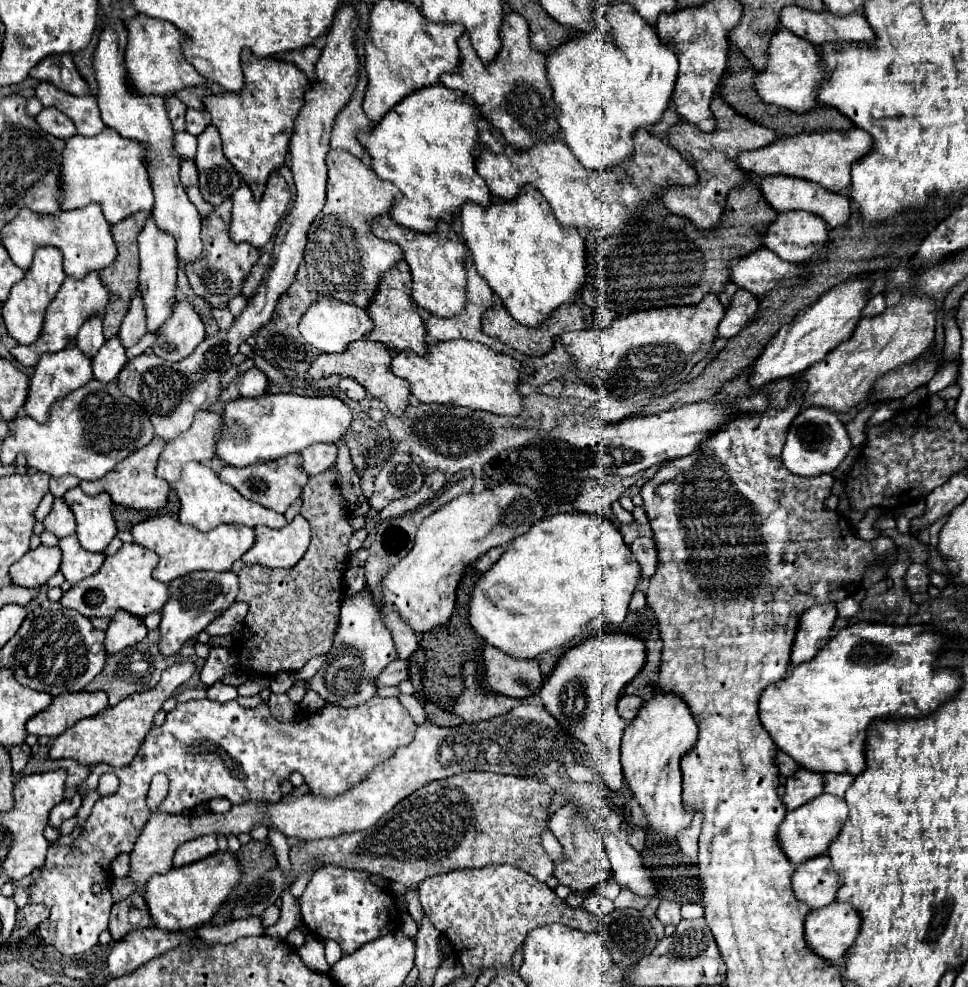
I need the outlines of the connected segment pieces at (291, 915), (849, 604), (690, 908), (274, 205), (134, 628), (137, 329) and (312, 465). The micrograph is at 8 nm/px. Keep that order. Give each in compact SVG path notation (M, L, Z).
M284 892L282 894L282 914L280 914L280 920L266 928L264 934L266 936L272 936L272 938L280 938L284 940L286 934L290 930L294 930L296 926L300 924L300 910L298 910L298 900L290 894L290 892Z
M848 598L844 602L836 602L836 608L838 608L838 616L848 618L848 616L854 616L860 610L860 604L854 598Z
M684 904L682 906L683 919L696 919L704 916L704 908L700 904Z
M272 172L272 176L268 178L264 196L260 202L252 200L252 192L248 186L240 186L234 194L232 194L232 220L230 220L230 238L234 242L248 242L254 248L262 248L274 234L280 218L284 216L286 208L290 202L290 188L286 184L286 180L278 174Z
M116 612L112 618L112 636L106 636L106 652L114 654L128 646L138 644L146 636L146 626L142 618L128 616L128 612Z
M136 288L136 294L128 308L128 316L124 316L122 326L120 326L120 338L122 338L124 348L134 346L146 332L148 328L144 320L144 302L140 300L140 288Z
M312 444L312 448L306 448L302 452L304 456L304 470L314 476L324 472L326 468L330 468L336 462L336 446L334 444Z

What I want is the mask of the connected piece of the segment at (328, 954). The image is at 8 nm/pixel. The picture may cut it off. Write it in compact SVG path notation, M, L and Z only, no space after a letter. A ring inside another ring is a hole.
M325 940L325 958L329 966L335 964L341 957L342 951L339 944L334 940Z

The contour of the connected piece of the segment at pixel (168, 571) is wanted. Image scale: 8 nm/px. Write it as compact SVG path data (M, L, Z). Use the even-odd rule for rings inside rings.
M164 514L164 516L152 516L144 522L138 522L130 528L134 542L156 552L160 556L158 566L154 568L154 578L160 582L172 582L178 576L184 576L194 570L214 570L214 572L226 572L232 568L234 560L238 560L252 544L254 544L254 530L248 526L234 526L234 524L222 524L210 532L200 532L196 528L190 528L188 524L182 524L180 520Z

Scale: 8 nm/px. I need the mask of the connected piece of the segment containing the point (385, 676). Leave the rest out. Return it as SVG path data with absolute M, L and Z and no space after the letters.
M394 660L392 664L388 664L384 668L384 672L380 672L380 676L376 678L376 686L396 686L402 680L408 678L406 672L408 672L406 662L404 660Z

